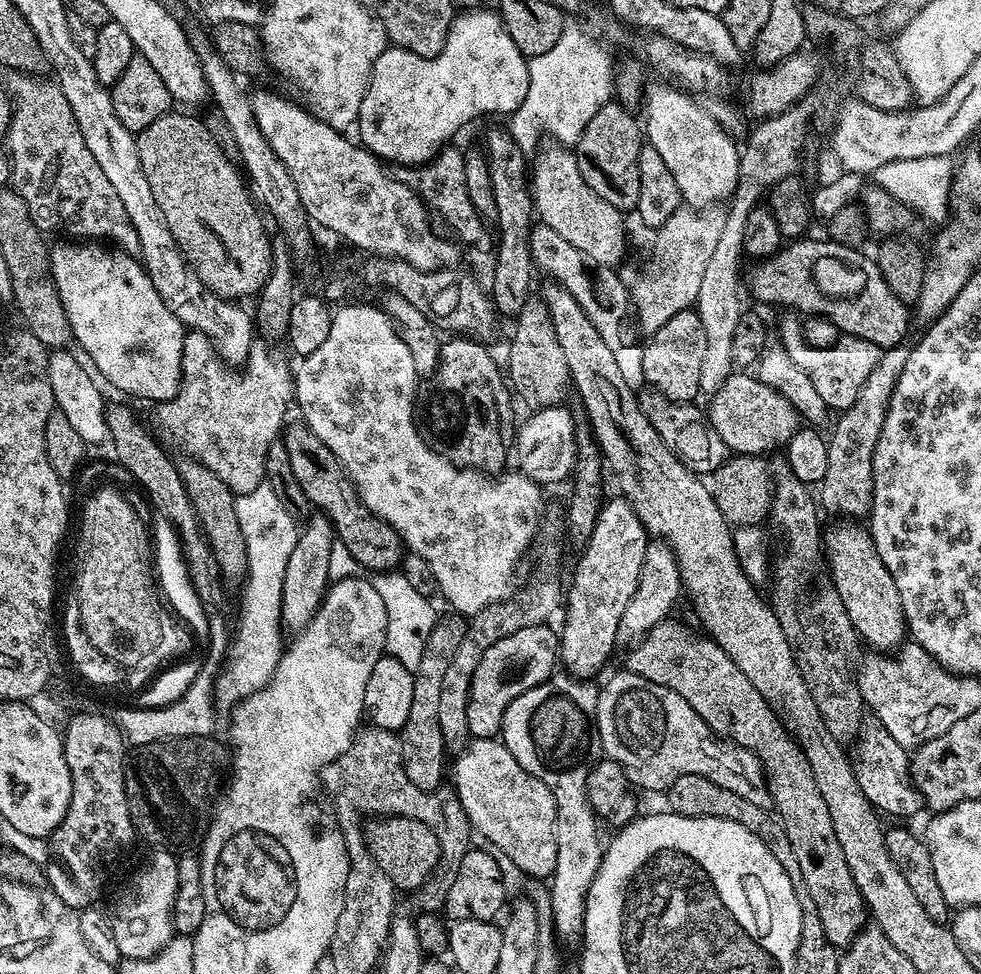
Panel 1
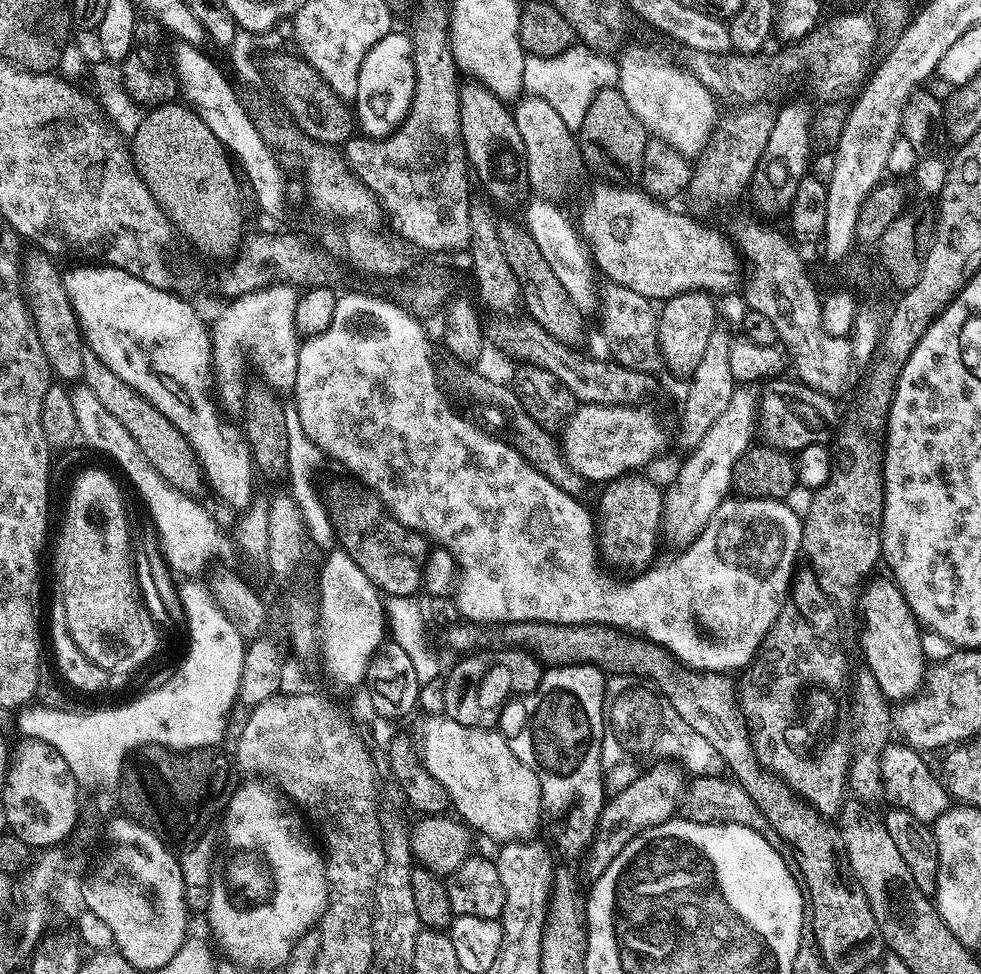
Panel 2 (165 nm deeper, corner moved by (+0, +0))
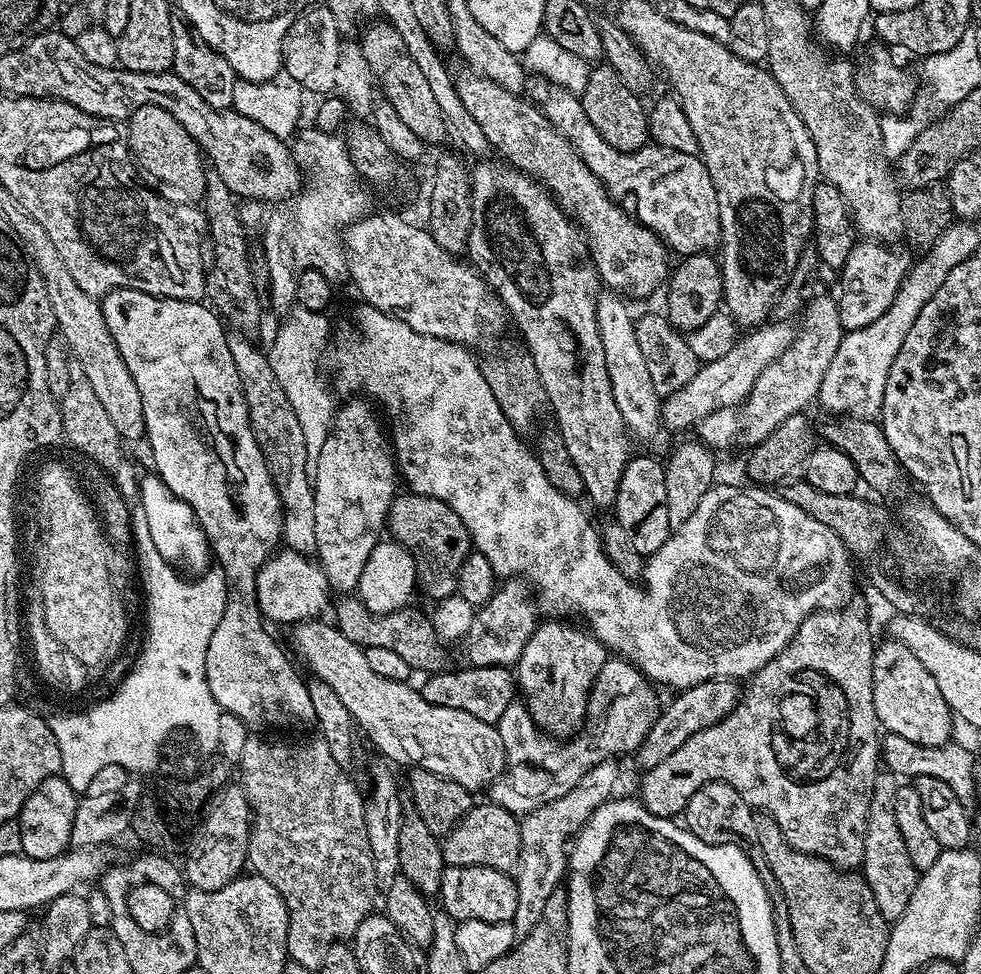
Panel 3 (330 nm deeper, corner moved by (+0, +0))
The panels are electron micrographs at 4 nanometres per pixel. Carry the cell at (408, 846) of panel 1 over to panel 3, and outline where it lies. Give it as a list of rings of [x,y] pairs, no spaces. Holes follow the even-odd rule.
[[[491,802],[477,803],[443,837],[440,849],[449,868],[482,866],[499,872],[515,873],[520,865],[520,820],[510,810]]]

